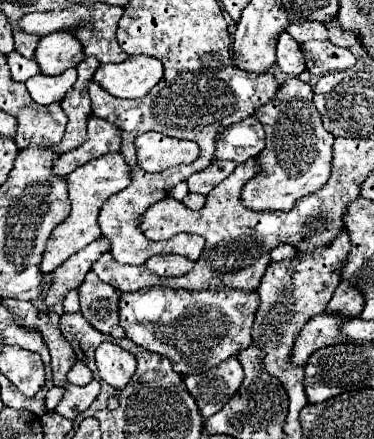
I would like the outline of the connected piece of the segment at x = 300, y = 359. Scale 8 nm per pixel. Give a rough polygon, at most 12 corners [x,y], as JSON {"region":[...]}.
{"region":[[311,318],[293,344],[289,362],[305,366],[315,350],[345,342],[339,324],[347,318]]}

